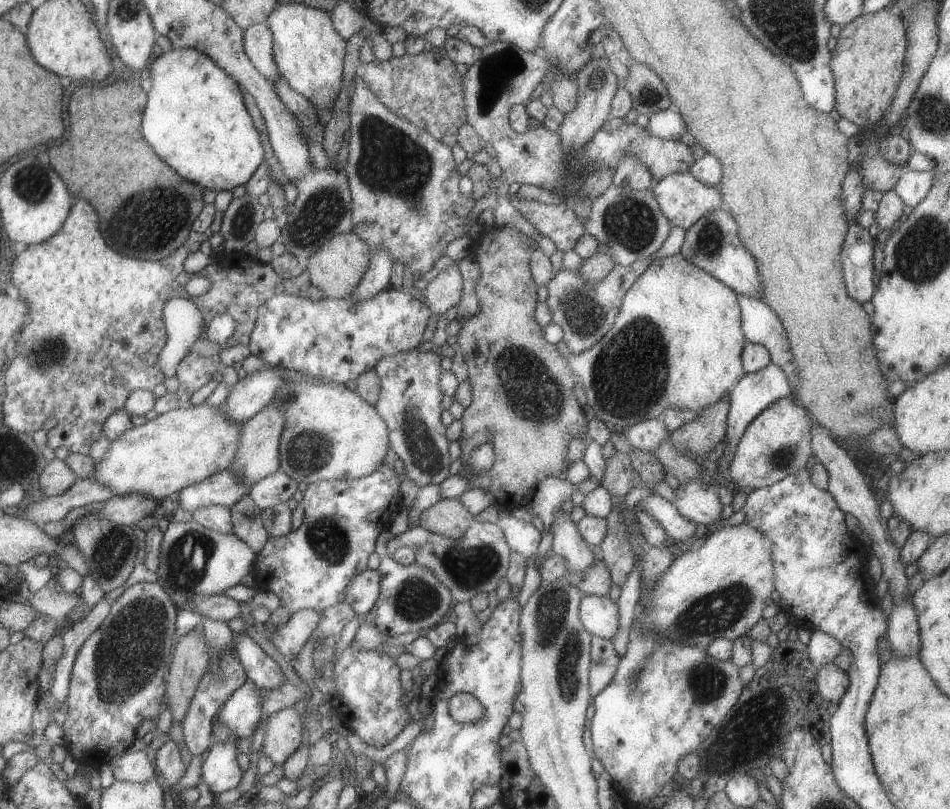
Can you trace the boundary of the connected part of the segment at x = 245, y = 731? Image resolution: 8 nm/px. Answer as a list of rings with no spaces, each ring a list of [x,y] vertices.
[[[246,679],[219,708],[217,716],[238,738],[253,734],[261,717],[260,688]]]

